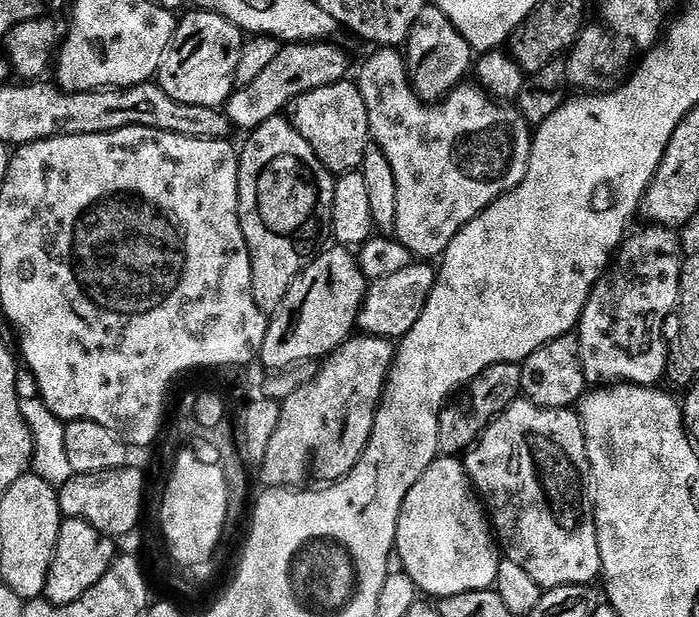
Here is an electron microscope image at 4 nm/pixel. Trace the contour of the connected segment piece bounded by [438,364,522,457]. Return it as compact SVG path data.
M495 364L463 385L440 409L438 442L445 456L459 457L473 442L480 439L489 424L511 406L521 395L522 370L520 364Z

